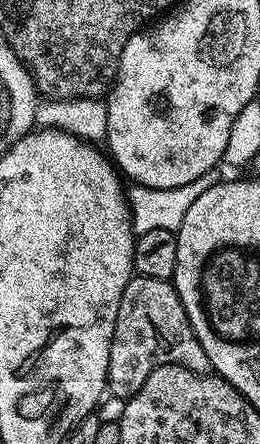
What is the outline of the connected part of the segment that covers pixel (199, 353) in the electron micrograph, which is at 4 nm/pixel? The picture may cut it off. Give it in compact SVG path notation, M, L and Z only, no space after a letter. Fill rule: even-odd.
M134 276L123 292L123 300L119 300L119 316L115 320L115 332L111 340L111 356L107 368L108 393L114 398L126 400L134 398L139 388L143 388L143 380L147 380L147 376L151 376L151 372L160 366L182 366L196 374L207 374L213 369L211 360L207 360L207 352L203 352L203 344L199 344L187 320L187 312L179 300L172 281L164 282Z

